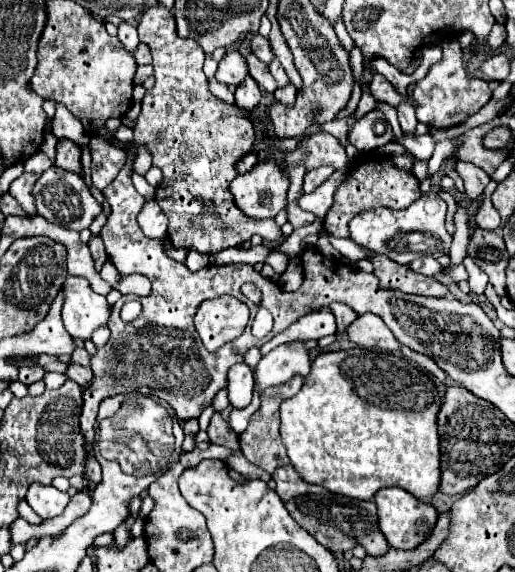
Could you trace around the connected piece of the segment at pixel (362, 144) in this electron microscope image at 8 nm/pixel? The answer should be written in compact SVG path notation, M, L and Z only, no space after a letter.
M373 110L369 114L365 114L349 132L349 142L359 150L359 152L369 152L369 150L375 150L383 144L387 144L391 138L385 138L385 136L379 136L375 132L375 122L377 120L383 120L385 116L379 112L379 110Z

